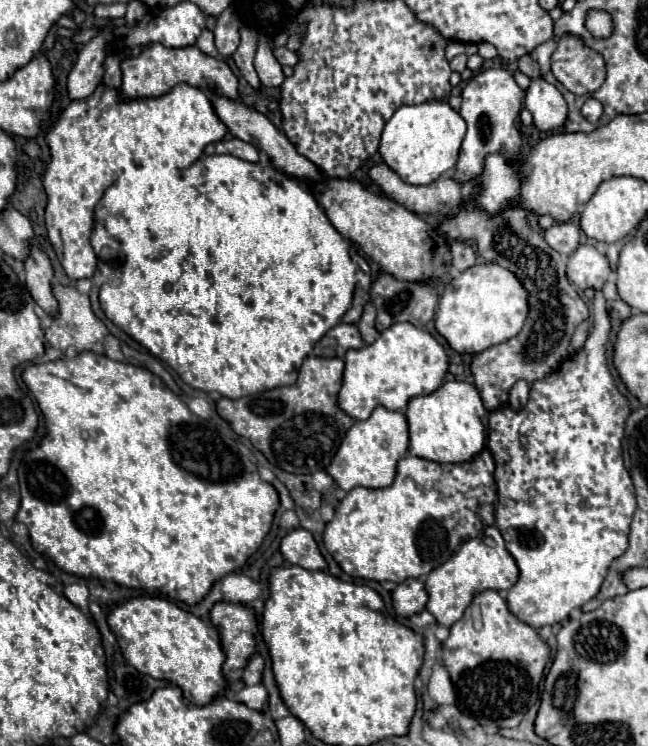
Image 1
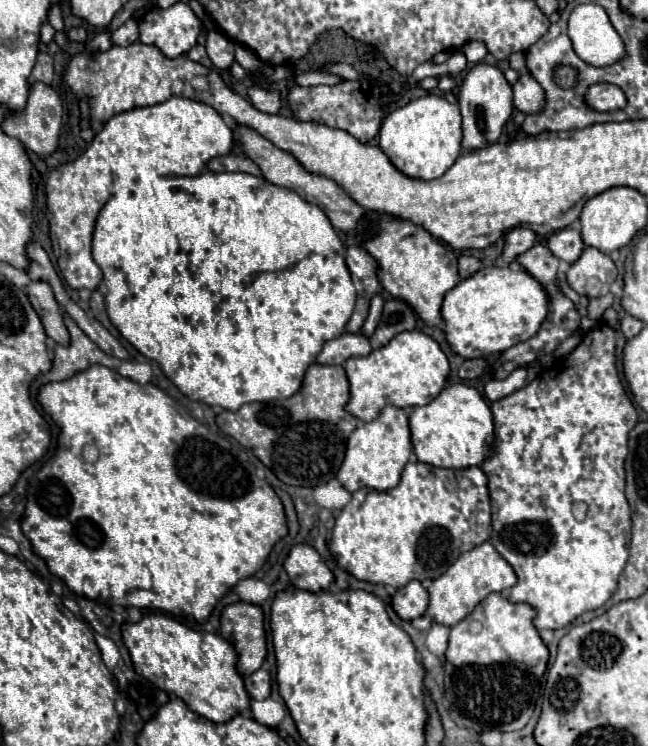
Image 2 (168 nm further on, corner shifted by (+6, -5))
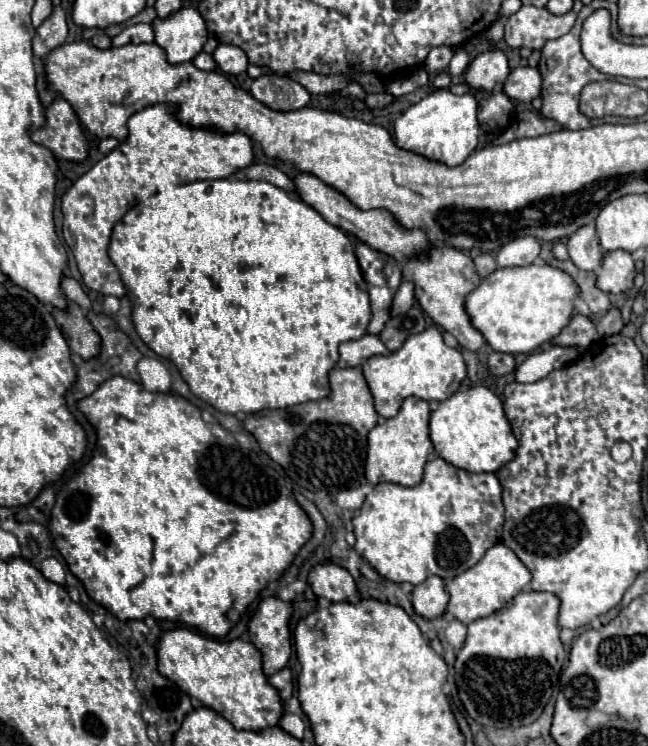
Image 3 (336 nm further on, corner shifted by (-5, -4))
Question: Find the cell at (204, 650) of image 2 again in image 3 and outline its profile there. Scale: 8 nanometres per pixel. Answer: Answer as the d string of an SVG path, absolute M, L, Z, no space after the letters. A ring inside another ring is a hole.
M191 628L165 630L157 642L159 674L175 682L191 698L219 712L237 730L263 730L277 726L283 704L277 690L261 670L261 652L241 638L217 640Z

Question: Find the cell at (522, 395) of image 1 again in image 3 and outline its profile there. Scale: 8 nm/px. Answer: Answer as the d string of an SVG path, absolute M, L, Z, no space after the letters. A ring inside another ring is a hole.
M547 346L537 354L531 354L523 360L515 370L517 382L537 382L545 378L555 368L563 368L569 364L569 348L563 346Z

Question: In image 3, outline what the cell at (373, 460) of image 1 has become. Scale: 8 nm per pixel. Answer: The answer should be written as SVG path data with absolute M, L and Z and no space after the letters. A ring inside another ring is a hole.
M407 398L395 418L382 420L367 436L367 462L365 478L367 484L393 482L399 486L415 486L421 482L423 466L433 452L429 440L429 404L419 398Z

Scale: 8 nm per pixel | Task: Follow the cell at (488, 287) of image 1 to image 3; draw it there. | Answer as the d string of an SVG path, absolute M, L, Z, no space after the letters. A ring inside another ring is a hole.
M515 266L515 268L497 268L491 272L487 278L481 280L481 284L469 292L465 300L465 310L469 314L469 320L475 330L479 330L485 338L485 342L497 350L497 352L507 352L507 354L527 354L533 352L535 348L543 346L549 342L553 336L557 336L569 322L575 306L573 300L577 298L577 286L571 280L569 274L553 268L553 266Z

